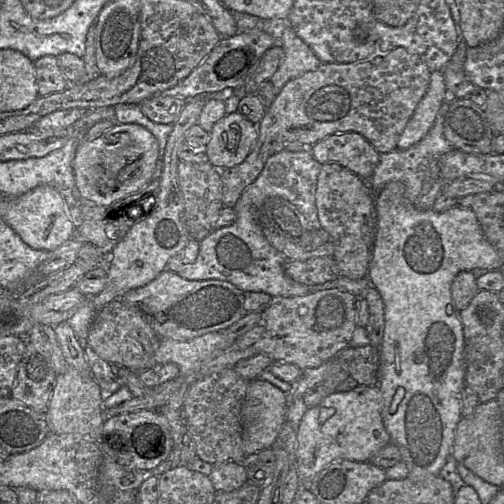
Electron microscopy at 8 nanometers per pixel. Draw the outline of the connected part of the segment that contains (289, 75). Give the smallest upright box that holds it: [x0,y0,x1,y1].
[267,25,322,96]

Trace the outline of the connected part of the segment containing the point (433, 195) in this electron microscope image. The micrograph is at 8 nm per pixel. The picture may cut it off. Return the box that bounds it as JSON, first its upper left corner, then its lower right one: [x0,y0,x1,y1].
[365,101,453,210]

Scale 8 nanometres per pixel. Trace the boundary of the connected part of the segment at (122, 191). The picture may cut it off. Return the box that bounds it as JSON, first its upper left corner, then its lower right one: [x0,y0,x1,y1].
[72,124,158,206]

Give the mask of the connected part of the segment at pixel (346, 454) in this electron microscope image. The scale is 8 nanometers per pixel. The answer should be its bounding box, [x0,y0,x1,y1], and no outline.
[288,385,391,490]

